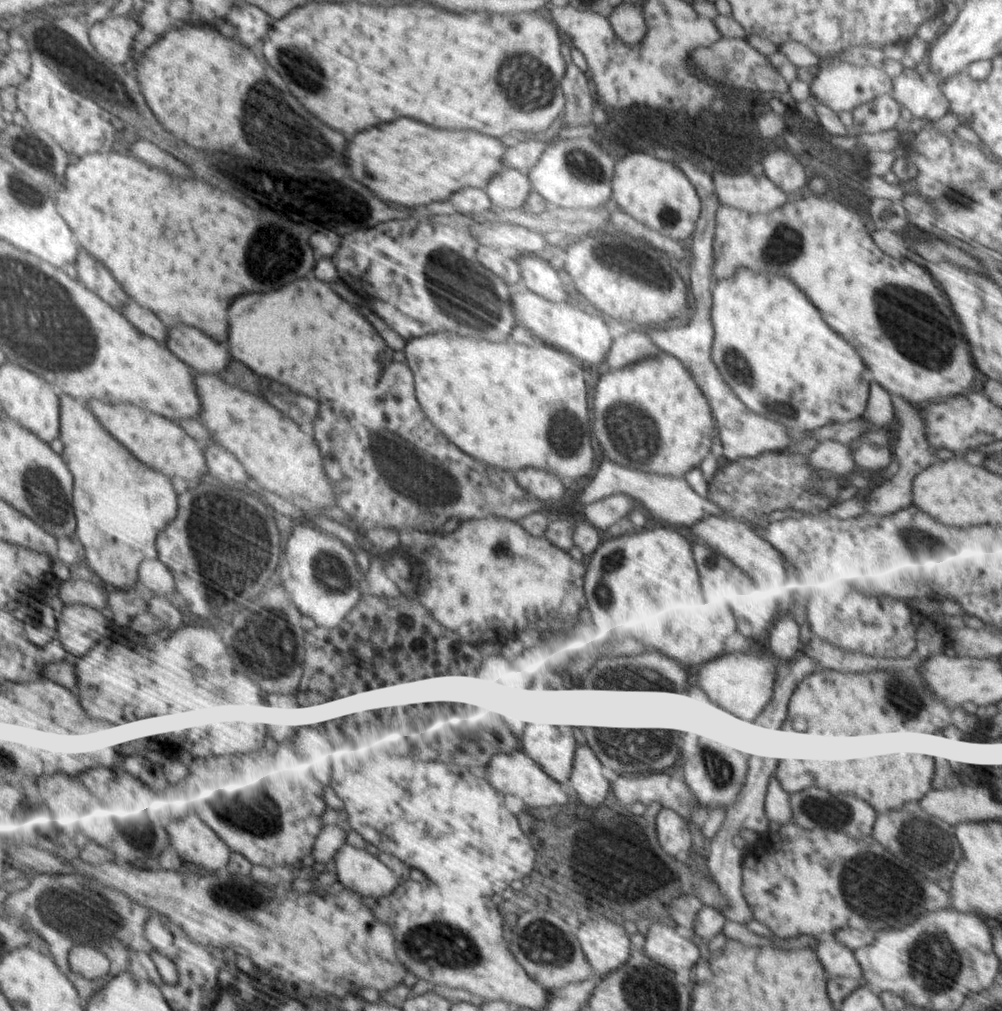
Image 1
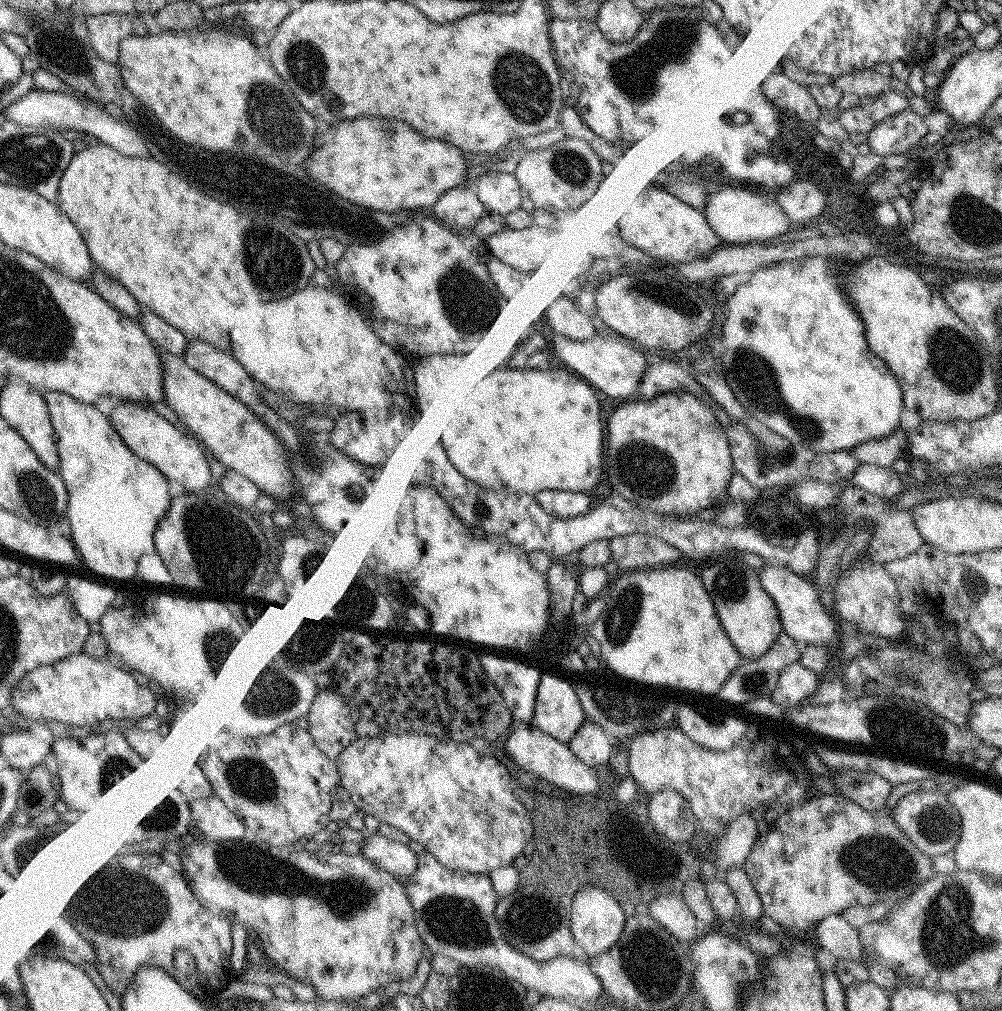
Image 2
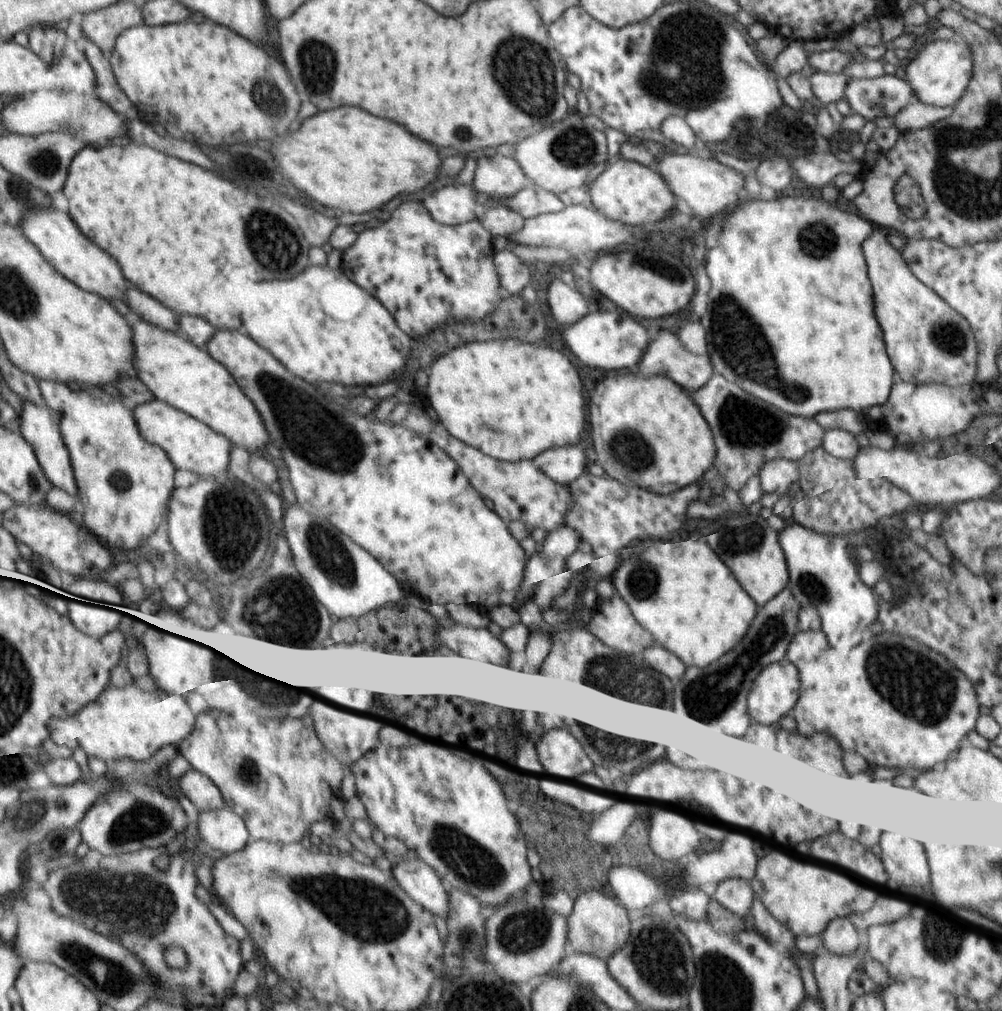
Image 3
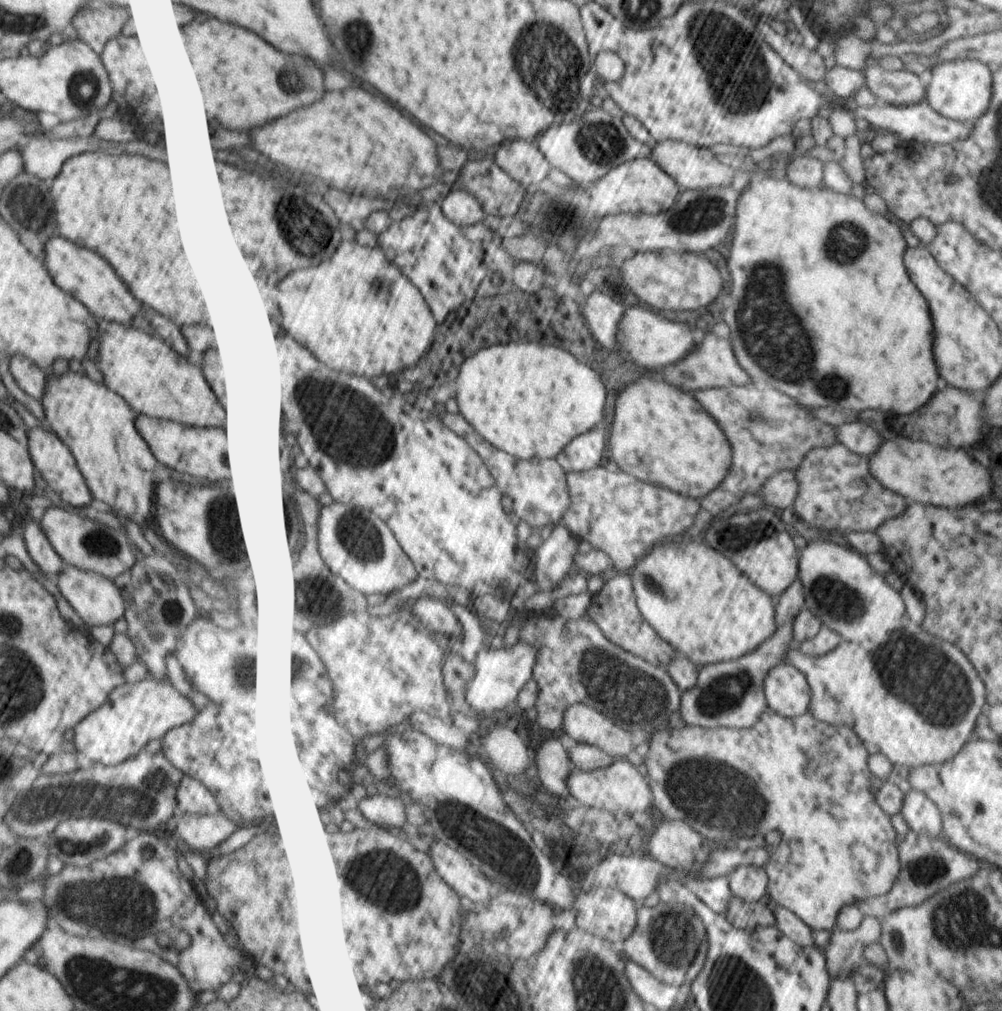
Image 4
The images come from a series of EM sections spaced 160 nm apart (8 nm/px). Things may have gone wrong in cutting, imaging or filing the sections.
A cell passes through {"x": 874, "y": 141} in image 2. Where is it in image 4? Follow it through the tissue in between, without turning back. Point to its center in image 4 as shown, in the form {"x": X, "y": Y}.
{"x": 902, "y": 89}

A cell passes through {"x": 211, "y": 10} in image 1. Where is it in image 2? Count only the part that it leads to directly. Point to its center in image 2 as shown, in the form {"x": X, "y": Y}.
{"x": 178, "y": 16}

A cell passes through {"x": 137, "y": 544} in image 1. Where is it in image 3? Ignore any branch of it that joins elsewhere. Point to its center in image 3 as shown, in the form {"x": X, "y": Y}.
{"x": 127, "y": 487}

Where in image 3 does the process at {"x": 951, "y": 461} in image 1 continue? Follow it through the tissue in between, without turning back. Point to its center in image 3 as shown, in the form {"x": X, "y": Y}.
{"x": 934, "y": 478}

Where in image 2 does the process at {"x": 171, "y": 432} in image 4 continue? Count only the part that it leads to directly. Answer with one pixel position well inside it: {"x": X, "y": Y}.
{"x": 150, "y": 437}

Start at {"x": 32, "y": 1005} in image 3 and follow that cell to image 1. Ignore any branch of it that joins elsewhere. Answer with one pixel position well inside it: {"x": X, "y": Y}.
{"x": 44, "y": 998}

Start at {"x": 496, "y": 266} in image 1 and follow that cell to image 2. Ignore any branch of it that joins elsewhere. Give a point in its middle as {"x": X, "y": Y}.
{"x": 508, "y": 280}

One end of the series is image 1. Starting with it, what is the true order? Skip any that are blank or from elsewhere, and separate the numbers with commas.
1, 2, 3, 4

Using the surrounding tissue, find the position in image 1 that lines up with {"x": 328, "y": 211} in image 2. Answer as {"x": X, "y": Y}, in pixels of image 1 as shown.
{"x": 331, "y": 202}

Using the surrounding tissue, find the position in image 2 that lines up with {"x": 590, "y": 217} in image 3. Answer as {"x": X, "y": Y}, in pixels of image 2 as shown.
{"x": 607, "y": 242}

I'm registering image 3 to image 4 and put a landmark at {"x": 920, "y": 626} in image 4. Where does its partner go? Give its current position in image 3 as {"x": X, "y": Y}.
{"x": 914, "y": 620}

